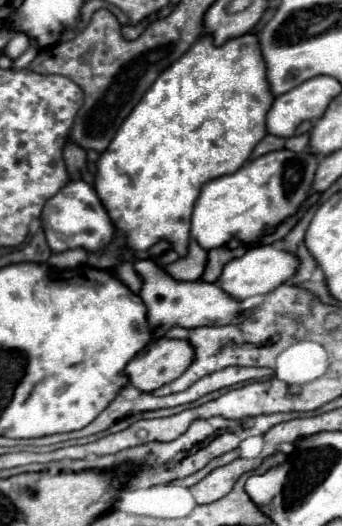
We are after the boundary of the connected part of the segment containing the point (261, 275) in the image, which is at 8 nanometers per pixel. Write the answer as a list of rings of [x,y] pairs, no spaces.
[[[266,244],[266,246],[256,246],[256,248],[248,250],[244,256],[234,258],[232,262],[228,262],[224,266],[224,272],[218,278],[218,282],[220,282],[222,290],[226,290],[230,296],[234,296],[238,300],[246,300],[246,298],[256,296],[256,294],[274,292],[278,286],[282,286],[284,282],[288,282],[296,274],[298,266],[300,266],[298,256],[290,254],[284,248],[276,250],[272,244]]]

